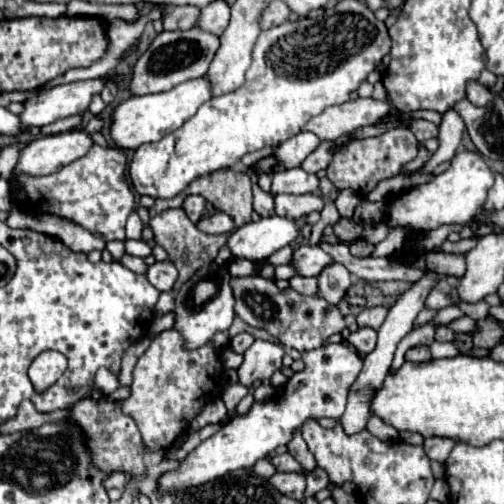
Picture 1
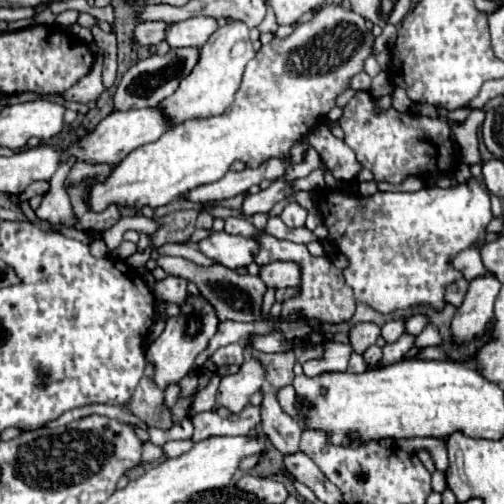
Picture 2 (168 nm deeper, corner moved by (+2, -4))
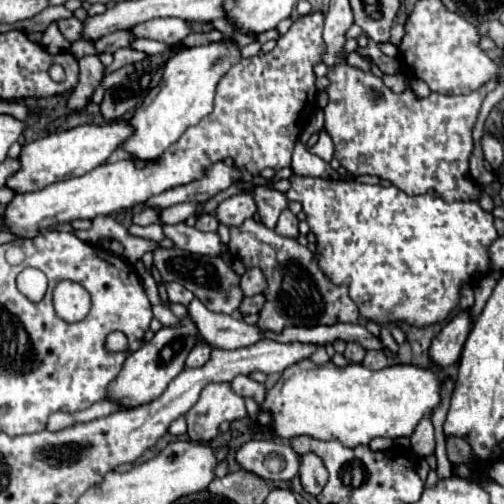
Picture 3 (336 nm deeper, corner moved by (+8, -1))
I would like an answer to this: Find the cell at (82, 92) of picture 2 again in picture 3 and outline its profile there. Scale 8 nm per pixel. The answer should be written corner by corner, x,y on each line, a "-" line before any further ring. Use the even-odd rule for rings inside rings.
124,47
124,49
120,49
120,51
114,53
114,63
106,69
106,73
114,71
114,69
118,69
122,65
128,65
128,63
140,63
144,59
148,59
148,55
144,51
136,51
132,47

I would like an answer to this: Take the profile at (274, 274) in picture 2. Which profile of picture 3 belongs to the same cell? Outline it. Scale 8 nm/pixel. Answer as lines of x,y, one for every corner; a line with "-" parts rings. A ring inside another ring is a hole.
248,269
240,277
240,289
244,291
244,297
252,297
256,293
262,293
266,289
266,279
260,269

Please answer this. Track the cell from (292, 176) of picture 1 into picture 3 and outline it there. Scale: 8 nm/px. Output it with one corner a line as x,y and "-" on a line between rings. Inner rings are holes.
236,193
230,199
222,201
214,215
220,223
224,223
226,227
236,227
242,225
246,219
250,219
256,213
256,203
252,199
250,193

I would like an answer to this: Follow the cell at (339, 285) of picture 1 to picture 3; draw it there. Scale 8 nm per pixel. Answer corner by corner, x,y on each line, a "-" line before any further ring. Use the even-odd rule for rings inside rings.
246,219
240,227
230,227
230,245
228,251
234,259
240,259
246,269
258,267
268,287
264,291
266,303
260,309
260,317
256,327
260,331
282,331
286,327
316,327
316,325
332,325
332,323
356,323
358,307
348,297
348,289
334,285
318,267
314,253
300,245
296,239
282,237
274,229
264,227
254,219

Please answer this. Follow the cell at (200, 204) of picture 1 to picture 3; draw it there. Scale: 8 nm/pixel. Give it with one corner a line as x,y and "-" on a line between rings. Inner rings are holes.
204,215
196,223
198,231
218,231
218,219
214,215

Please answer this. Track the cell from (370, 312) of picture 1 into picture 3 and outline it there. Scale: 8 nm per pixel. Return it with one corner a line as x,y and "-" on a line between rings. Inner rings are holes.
348,343
348,345
346,345
344,357
346,357
348,361
352,361
352,363
362,363
364,355
366,355
366,349
364,349
364,347
360,347
360,345
356,345
356,343

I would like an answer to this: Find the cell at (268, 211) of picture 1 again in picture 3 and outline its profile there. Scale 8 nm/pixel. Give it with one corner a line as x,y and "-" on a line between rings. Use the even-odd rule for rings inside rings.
290,175
290,189
288,189
286,195
288,195
290,201
298,201
302,205
304,213
306,213
310,231
316,235
316,259
318,259
320,269
324,271
324,275
336,285
348,285
350,299
358,305
360,315
368,321
378,323
378,325
404,321
404,323
410,323
414,327
428,327
428,325
434,325
434,323
442,323
458,307
460,289
464,285
474,285
480,277
490,273
488,247
498,237
498,233
494,229
494,217
490,213
486,213
476,201
446,203
444,199
436,197
434,193
410,197
394,185
366,185
366,183
356,183
356,181
348,183
348,181
334,181
334,179
322,179
322,177
300,177
300,175

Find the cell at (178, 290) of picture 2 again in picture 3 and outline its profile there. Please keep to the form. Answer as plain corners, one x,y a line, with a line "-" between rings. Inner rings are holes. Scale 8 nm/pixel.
168,283
166,289
168,289
168,299
170,299
170,303
188,305
188,303
194,299
194,295
192,295
188,289
184,289
180,283

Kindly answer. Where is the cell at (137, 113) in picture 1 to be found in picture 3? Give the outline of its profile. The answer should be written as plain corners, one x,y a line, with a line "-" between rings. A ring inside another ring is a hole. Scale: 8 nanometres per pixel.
112,121
108,125
80,125
62,133
52,133
42,139
36,139
22,147
20,151
20,171
8,179
6,187
10,187
14,193
30,193
40,191
48,187
50,183
80,177
94,167
102,165
112,151
116,151
128,137
132,135
132,127
128,121

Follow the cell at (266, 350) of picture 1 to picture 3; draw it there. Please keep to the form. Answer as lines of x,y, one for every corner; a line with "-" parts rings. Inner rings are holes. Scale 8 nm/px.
210,383
208,387
204,387
198,403
186,413
188,435
190,435
190,439
196,441
196,443
210,443
212,439
218,437
218,433
220,433
220,423
224,423
224,421
234,421
234,419
242,419
242,417
246,417
244,399
230,389
230,383

